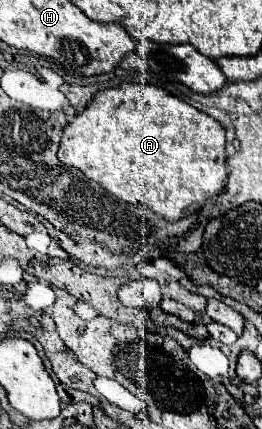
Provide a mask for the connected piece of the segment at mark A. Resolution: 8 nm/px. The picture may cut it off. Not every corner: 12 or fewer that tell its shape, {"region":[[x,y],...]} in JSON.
{"region":[[100,90],[58,160],[168,222],[226,184],[214,118]]}

